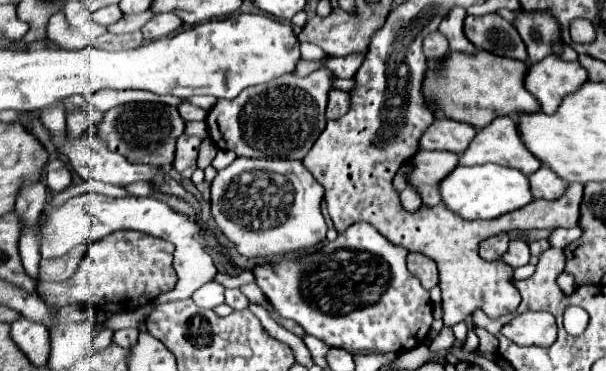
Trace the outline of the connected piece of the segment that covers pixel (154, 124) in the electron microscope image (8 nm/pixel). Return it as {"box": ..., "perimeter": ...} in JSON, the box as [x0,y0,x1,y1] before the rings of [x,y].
{"box":[98,102,184,166],"perimeter":[[[140,102],[140,104],[124,104],[108,110],[98,130],[100,130],[100,138],[108,144],[108,148],[112,152],[120,152],[128,162],[164,166],[164,164],[172,164],[174,160],[176,140],[184,132],[184,120],[180,118],[174,106]]]}

